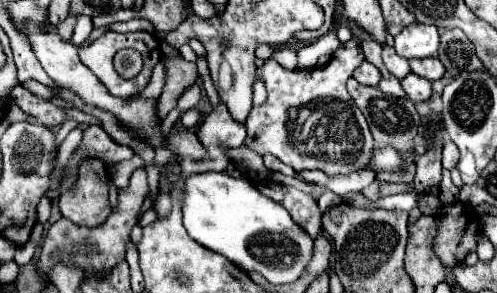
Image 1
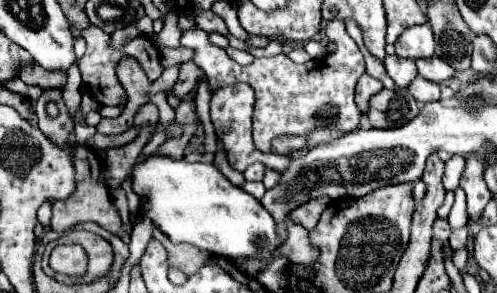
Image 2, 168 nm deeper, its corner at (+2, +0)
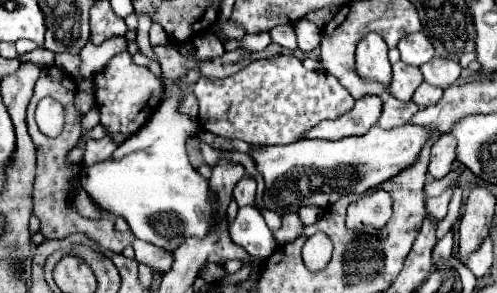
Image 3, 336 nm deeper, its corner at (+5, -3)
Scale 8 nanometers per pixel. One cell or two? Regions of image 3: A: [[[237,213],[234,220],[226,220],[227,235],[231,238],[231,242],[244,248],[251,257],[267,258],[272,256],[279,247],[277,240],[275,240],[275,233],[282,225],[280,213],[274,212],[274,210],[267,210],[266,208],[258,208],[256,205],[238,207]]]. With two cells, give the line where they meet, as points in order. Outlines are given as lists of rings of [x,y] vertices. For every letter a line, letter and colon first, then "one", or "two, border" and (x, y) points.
A: two, border (259, 208), (263, 221), (274, 233)

